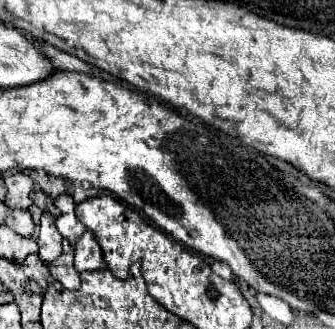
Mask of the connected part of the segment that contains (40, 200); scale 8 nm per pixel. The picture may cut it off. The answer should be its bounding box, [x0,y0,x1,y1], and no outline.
[31,190,53,210]

